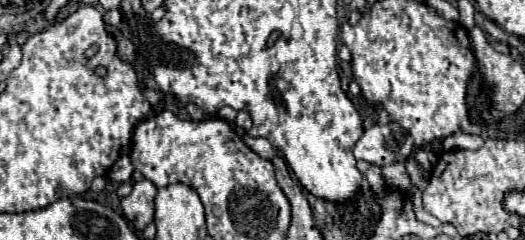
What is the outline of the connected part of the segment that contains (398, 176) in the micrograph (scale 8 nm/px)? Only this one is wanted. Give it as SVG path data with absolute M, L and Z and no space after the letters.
M395 163L390 166L382 167L382 174L388 185L393 188L406 191L411 187L411 182L406 173L405 164Z

